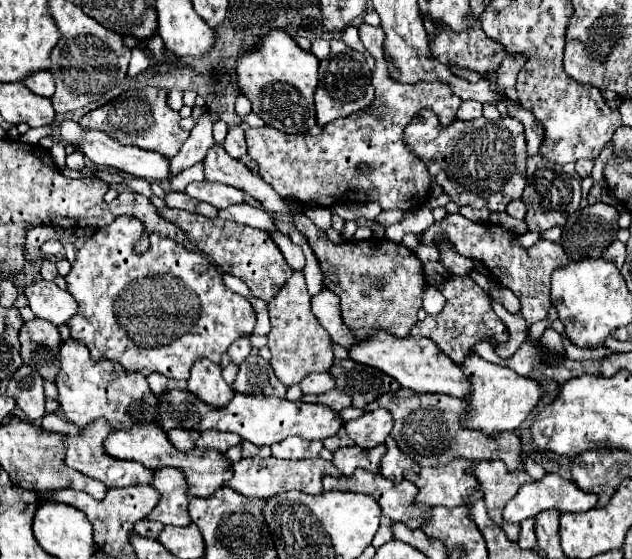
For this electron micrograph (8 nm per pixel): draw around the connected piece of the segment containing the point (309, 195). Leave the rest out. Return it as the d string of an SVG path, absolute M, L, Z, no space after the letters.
M366 23L358 25L360 39L366 47L366 51L376 59L376 69L372 73L372 85L376 89L376 99L374 99L374 111L358 111L350 117L336 119L328 123L320 135L286 135L284 131L278 131L274 127L256 127L256 129L246 129L246 143L248 143L248 155L258 163L262 179L284 199L298 199L304 205L332 205L332 203L344 203L344 201L358 201L358 203L368 203L368 201L378 201L382 209L400 209L408 211L414 207L422 207L428 199L430 193L430 175L422 167L422 161L418 161L402 143L402 133L410 119L422 109L422 107L432 107L434 113L438 115L442 125L448 125L454 121L456 111L460 107L460 97L456 97L450 87L442 81L420 81L412 85L404 85L394 81L388 75L386 67L386 55L384 55L384 31L380 27L370 27Z

